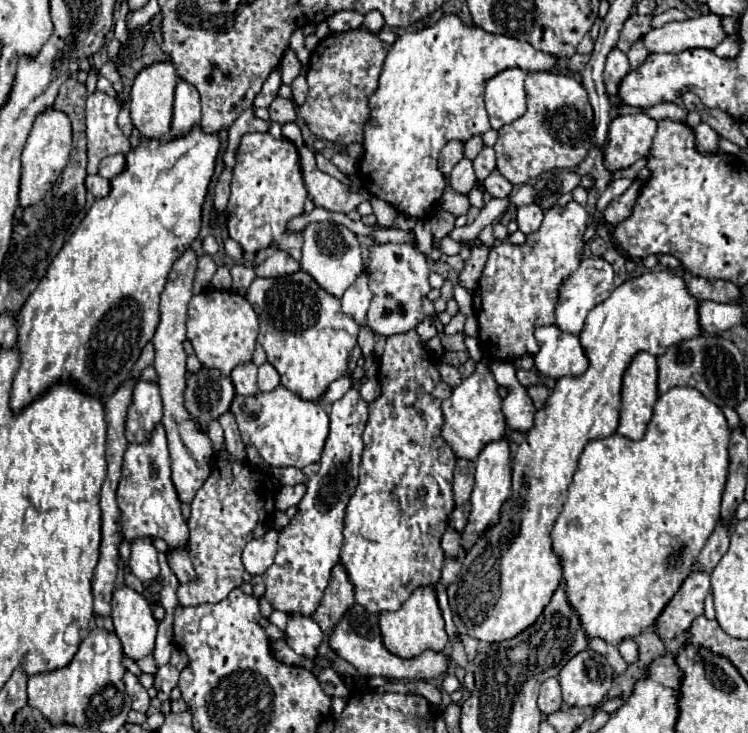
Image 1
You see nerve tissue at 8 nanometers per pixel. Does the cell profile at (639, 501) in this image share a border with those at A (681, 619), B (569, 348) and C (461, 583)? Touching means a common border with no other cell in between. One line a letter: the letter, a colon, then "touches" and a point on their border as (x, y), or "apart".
A: touches (671, 599)
B: apart
C: touches (566, 500)

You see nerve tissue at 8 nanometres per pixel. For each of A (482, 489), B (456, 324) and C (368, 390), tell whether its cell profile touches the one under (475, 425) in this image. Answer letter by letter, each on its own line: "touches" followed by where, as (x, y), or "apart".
A: touches (488, 443)
B: apart
C: apart

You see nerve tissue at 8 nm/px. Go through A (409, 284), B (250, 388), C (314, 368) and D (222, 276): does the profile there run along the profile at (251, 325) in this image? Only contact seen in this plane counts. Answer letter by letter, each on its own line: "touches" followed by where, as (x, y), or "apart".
A: apart
B: touches (239, 365)
C: touches (256, 315)
D: touches (221, 289)

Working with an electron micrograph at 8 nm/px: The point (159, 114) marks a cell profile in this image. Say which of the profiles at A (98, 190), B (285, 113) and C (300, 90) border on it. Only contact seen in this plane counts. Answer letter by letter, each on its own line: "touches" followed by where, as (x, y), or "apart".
A: apart
B: apart
C: apart

